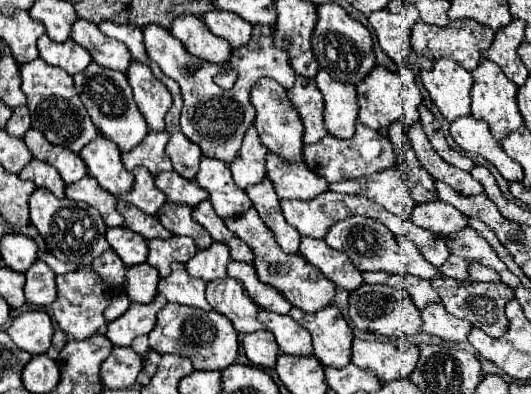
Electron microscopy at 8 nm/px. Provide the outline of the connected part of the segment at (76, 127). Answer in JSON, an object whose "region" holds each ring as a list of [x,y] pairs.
{"region":[[[36,59],[32,63],[24,63],[20,67],[20,75],[22,75],[22,91],[26,93],[28,109],[32,115],[32,127],[42,131],[48,143],[80,153],[84,145],[100,137],[98,129],[90,121],[90,115],[86,113],[84,103],[80,101],[80,95],[74,87],[74,79],[66,71],[60,71],[60,67],[52,67],[42,59]]]}

